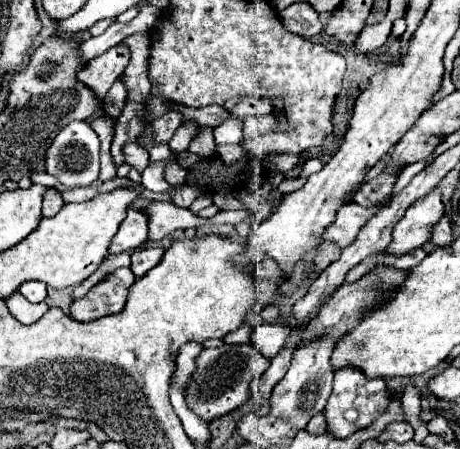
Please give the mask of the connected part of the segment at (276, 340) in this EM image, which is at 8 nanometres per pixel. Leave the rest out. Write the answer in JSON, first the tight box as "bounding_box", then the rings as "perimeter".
{"bounding_box":[252,321,292,359],"perimeter":[[[282,321],[262,323],[252,331],[252,341],[262,351],[264,357],[272,359],[286,345],[286,337],[290,337],[290,331],[292,331],[290,323],[282,323]]]}

